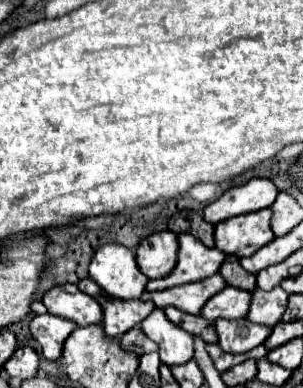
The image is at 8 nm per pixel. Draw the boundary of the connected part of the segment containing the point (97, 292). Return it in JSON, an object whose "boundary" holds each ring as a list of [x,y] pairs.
{"boundary":[[[82,279],[78,283],[78,289],[82,289],[84,293],[88,293],[90,297],[94,297],[104,313],[102,319],[102,327],[106,337],[122,337],[128,329],[136,327],[138,323],[142,323],[150,311],[154,309],[152,301],[142,301],[142,299],[130,299],[130,301],[122,301],[122,299],[114,299],[108,293],[104,293],[92,279]]]}

